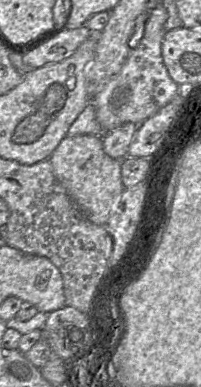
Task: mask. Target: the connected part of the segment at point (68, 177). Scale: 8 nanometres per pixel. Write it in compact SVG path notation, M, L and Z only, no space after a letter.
M101 135L66 136L52 152L49 160L59 183L90 222L106 227L111 209L124 190L121 160L109 157L103 150Z

